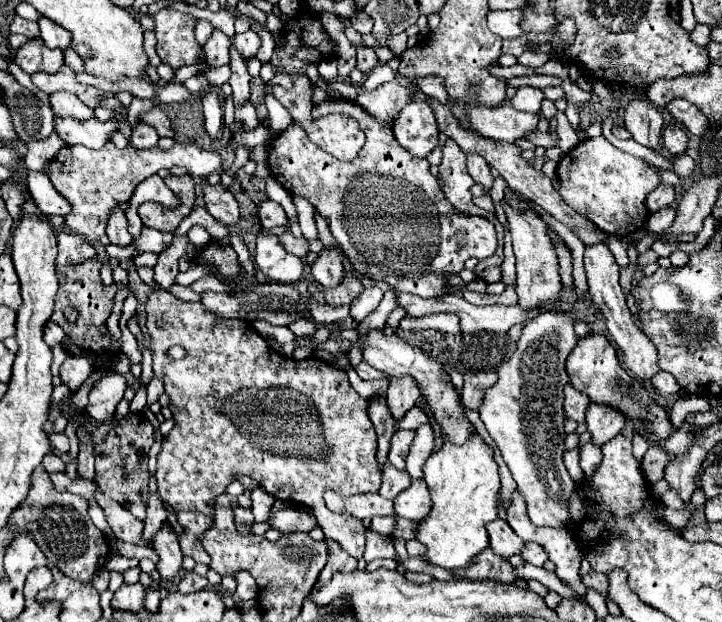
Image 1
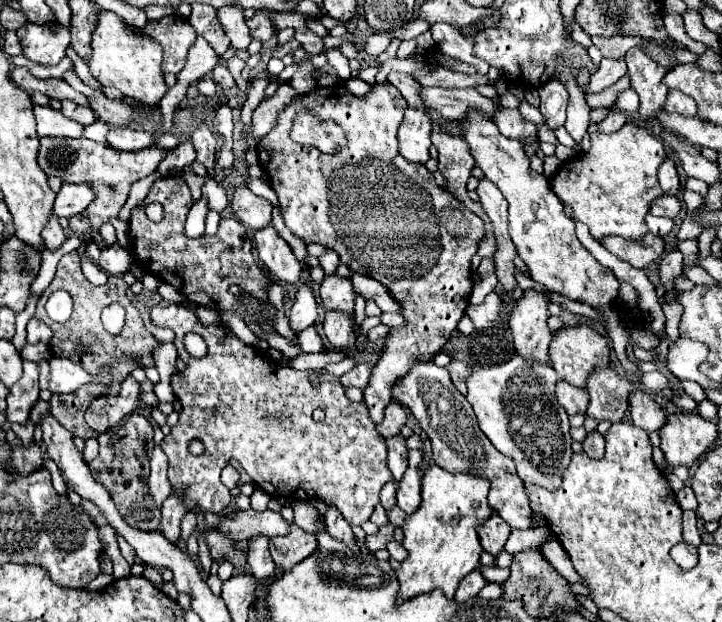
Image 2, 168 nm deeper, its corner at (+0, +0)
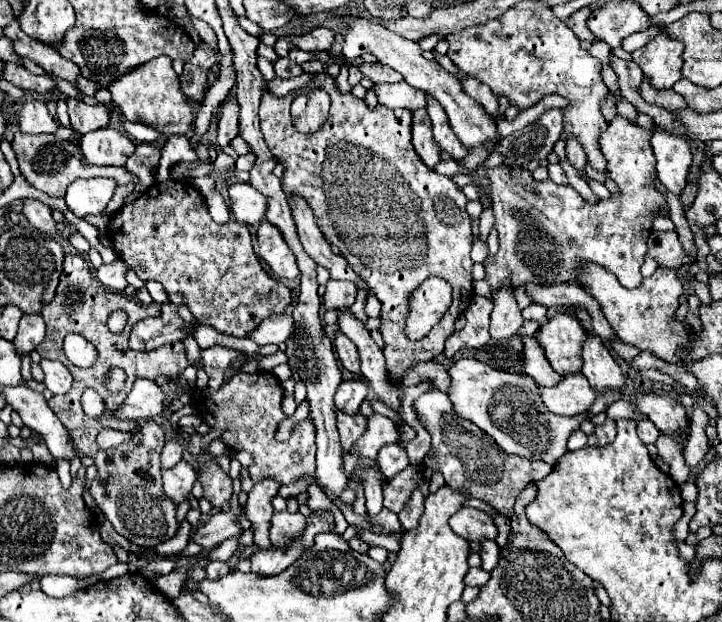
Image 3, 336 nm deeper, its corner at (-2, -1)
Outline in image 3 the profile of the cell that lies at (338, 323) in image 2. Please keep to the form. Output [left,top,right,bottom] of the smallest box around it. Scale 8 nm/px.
[335,331,359,375]

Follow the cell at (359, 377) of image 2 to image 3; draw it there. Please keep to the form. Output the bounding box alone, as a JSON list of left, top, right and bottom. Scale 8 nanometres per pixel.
[335,379,369,415]

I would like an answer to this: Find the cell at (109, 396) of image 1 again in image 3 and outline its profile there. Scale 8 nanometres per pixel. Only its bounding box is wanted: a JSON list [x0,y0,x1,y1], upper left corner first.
[115,379,165,421]

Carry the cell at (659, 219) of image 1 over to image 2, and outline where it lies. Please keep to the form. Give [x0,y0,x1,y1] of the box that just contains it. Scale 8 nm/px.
[645,214,675,236]

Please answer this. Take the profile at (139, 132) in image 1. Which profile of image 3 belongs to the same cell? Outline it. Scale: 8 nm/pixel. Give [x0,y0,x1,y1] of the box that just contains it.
[79,129,133,167]

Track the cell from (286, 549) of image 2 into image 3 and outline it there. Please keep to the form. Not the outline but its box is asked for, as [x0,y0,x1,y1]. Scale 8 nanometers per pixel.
[269,511,305,547]

